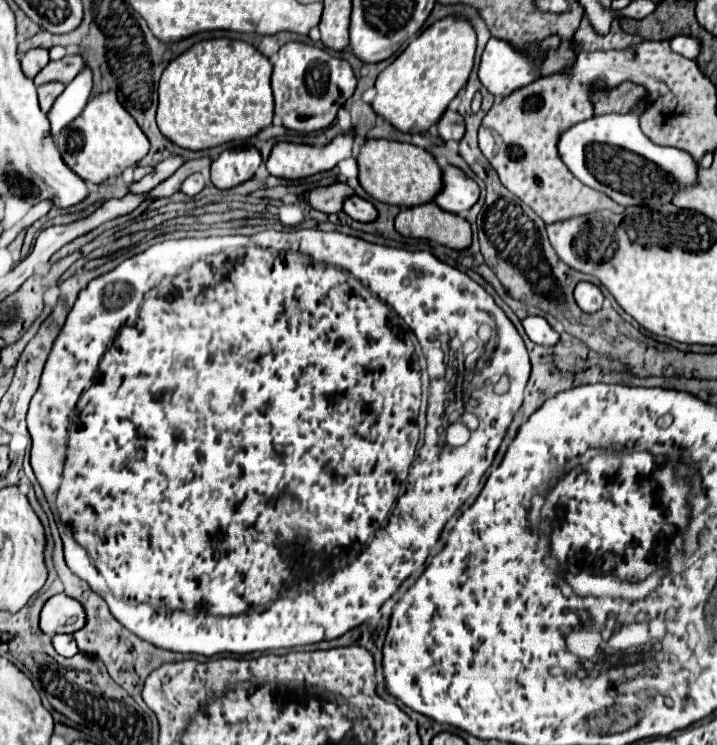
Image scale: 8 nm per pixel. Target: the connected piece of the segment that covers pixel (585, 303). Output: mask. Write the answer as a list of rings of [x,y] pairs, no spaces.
[[[579,282],[575,288],[575,300],[583,312],[597,312],[603,304],[603,294],[593,282]]]

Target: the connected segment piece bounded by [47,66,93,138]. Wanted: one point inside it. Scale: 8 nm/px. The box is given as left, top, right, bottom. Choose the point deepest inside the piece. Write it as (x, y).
(70, 103)

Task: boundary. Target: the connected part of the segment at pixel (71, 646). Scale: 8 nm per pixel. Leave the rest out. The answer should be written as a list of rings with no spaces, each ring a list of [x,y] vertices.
[[[59,634],[53,638],[53,648],[57,654],[65,656],[65,658],[71,658],[79,652],[77,644],[75,644],[75,638],[71,634]]]

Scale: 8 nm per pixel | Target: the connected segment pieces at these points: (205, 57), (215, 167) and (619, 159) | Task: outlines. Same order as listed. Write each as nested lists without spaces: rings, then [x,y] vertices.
[[[211,38],[211,40],[201,40],[197,44],[193,44],[187,52],[183,52],[181,56],[177,56],[175,60],[169,62],[169,66],[163,70],[161,80],[159,80],[159,106],[157,106],[157,126],[159,130],[177,146],[187,148],[187,150],[205,150],[205,148],[213,148],[219,146],[223,142],[231,142],[231,140],[245,140],[253,134],[257,134],[261,128],[269,126],[273,120],[273,92],[271,92],[271,62],[269,58],[265,58],[255,46],[251,46],[249,42],[243,40],[231,40],[231,38]]]
[[[251,144],[225,150],[211,164],[211,182],[221,190],[233,188],[233,186],[253,178],[259,164],[261,164],[261,154]]]
[[[605,114],[605,116],[593,116],[591,120],[579,122],[571,126],[563,136],[559,138],[559,156],[565,162],[565,166],[587,186],[593,190],[599,190],[607,194],[611,200],[615,200],[621,206],[655,206],[655,204],[669,204],[679,190],[693,188],[699,184],[699,164],[693,160],[693,156],[685,150],[673,148],[673,146],[659,146],[653,144],[639,128],[639,114]]]

